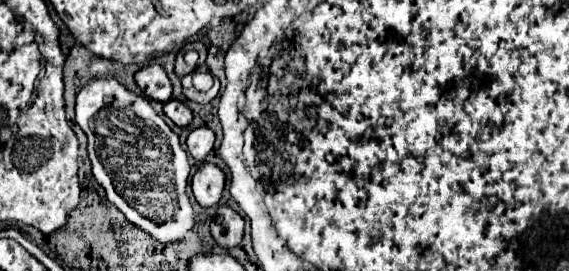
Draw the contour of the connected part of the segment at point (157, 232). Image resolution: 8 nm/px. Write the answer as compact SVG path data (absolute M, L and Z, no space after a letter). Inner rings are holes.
M95 78L87 82L77 94L77 124L89 138L89 160L95 180L105 188L107 200L113 202L125 218L137 228L161 244L173 244L183 240L185 232L193 228L193 208L185 194L189 178L189 160L179 144L179 136L167 126L167 122L153 110L149 100L141 94L127 90L115 78Z

